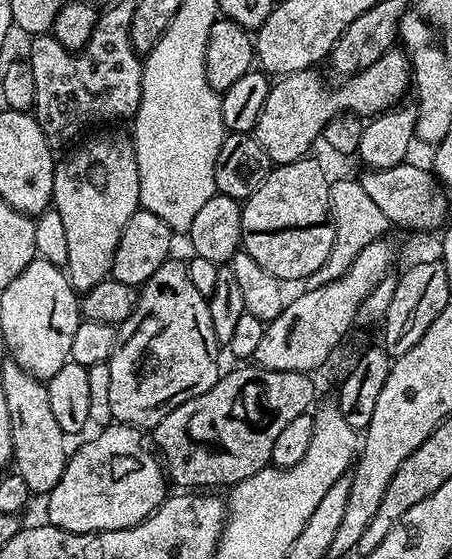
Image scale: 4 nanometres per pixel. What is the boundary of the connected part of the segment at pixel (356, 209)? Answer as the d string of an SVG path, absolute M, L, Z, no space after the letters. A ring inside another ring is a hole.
M337 179L329 181L329 197L332 223L335 227L333 248L329 251L325 263L320 269L311 273L307 279L303 281L305 289L319 288L329 281L335 280L343 275L345 269L352 264L353 258L365 247L373 241L382 238L387 231L390 230L391 224L385 217L381 209L369 198L360 180L353 179Z

